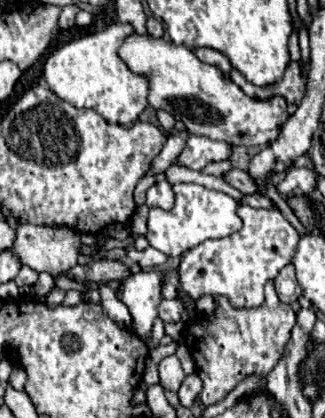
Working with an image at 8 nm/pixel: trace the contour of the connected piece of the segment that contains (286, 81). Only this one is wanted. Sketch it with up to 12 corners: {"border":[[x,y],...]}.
{"border":[[303,60],[289,62],[285,76],[269,86],[249,84],[237,70],[231,80],[249,96],[285,98],[299,106],[307,94]]}

